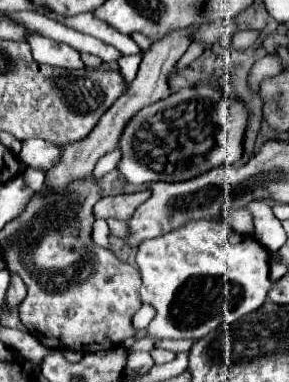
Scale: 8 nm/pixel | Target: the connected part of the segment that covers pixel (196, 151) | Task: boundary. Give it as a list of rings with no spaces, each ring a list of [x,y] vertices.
[[[219,79],[201,81],[143,107],[125,123],[117,145],[121,153],[117,169],[121,177],[133,185],[151,181],[189,181],[213,167],[235,165],[243,157],[247,127],[249,111],[245,101],[227,97]]]

